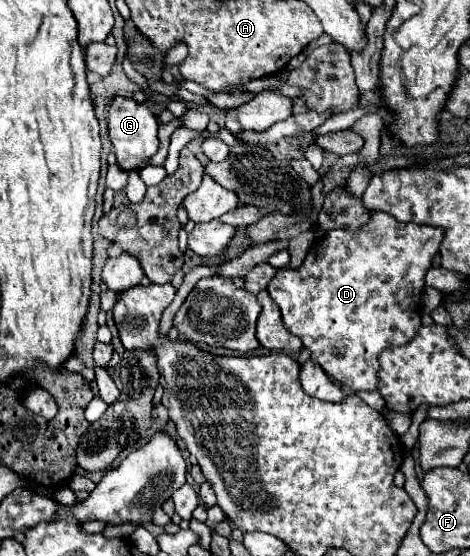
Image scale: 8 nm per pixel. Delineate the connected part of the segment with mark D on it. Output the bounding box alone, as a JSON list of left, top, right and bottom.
[267,213,443,391]

